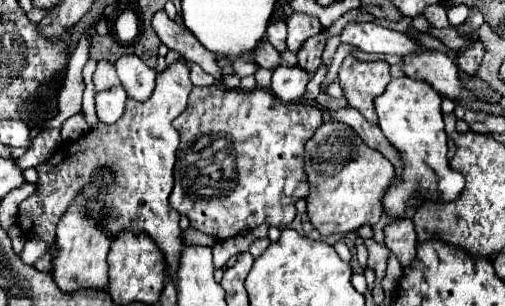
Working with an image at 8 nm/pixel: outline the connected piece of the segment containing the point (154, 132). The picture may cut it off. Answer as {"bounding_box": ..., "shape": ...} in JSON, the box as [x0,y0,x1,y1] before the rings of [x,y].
{"bounding_box":[18,57,190,273],"shape":[[[180,57],[180,61],[158,73],[154,93],[148,101],[126,101],[126,111],[116,123],[106,125],[100,121],[72,145],[62,143],[46,163],[36,167],[40,175],[38,193],[20,203],[18,225],[22,227],[24,237],[32,239],[40,235],[48,245],[52,245],[58,219],[72,199],[92,179],[96,169],[110,167],[116,175],[116,183],[102,197],[102,203],[92,207],[92,215],[100,215],[100,223],[112,237],[124,229],[146,231],[162,249],[168,271],[172,273],[182,251],[182,231],[178,227],[180,215],[168,201],[174,183],[172,169],[178,149],[178,131],[172,121],[186,109],[190,89],[190,67],[188,61]]]}

